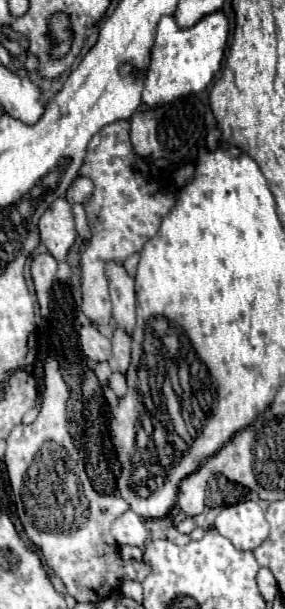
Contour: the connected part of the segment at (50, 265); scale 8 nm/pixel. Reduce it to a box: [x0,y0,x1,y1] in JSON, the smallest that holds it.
[31,253,57,317]

